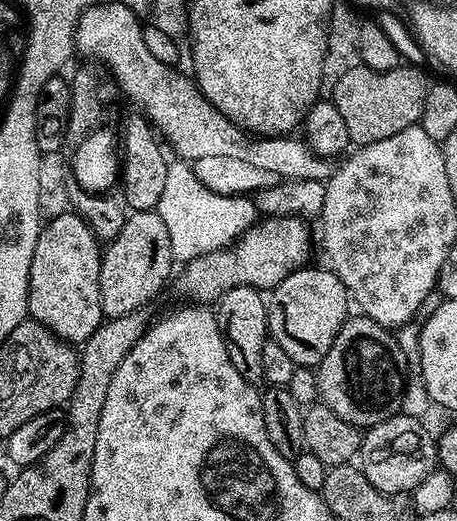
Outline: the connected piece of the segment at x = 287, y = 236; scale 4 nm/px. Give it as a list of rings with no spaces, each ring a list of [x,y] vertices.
[[[266,217],[243,233],[233,245],[185,262],[182,289],[194,303],[217,302],[232,287],[250,285],[259,291],[275,289],[289,273],[307,264],[310,229],[301,217]]]

